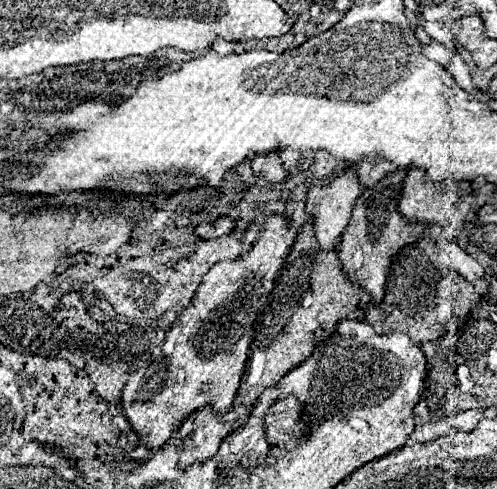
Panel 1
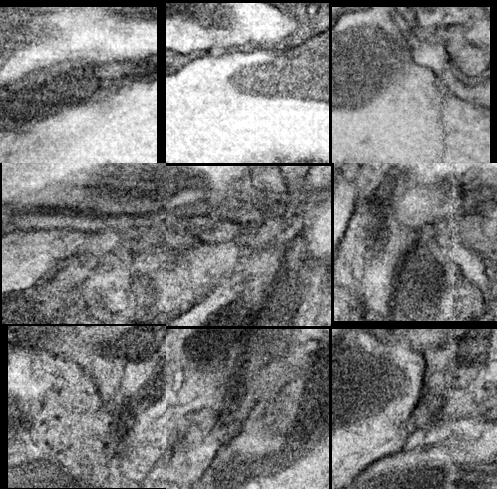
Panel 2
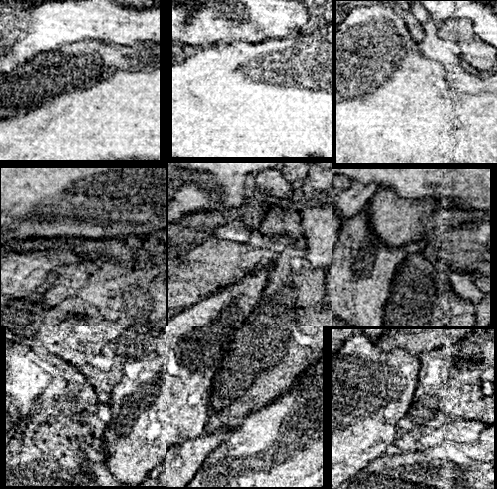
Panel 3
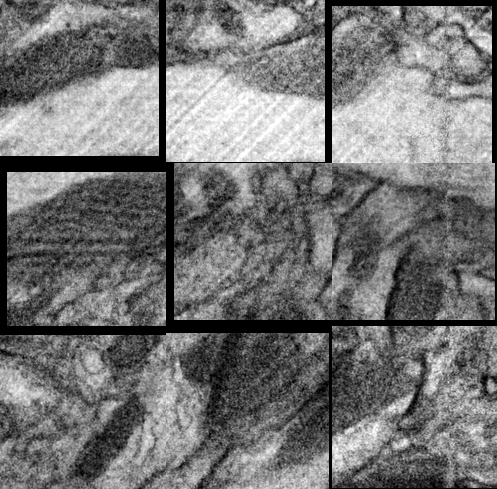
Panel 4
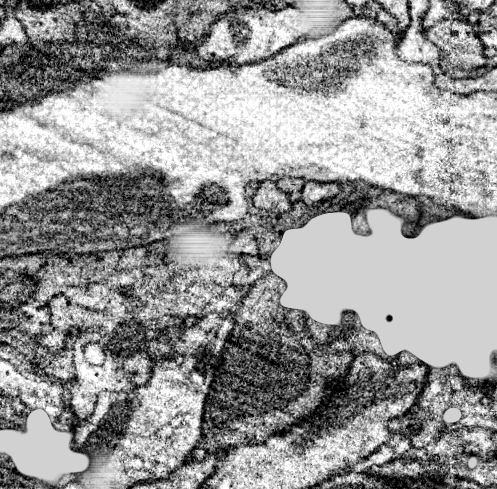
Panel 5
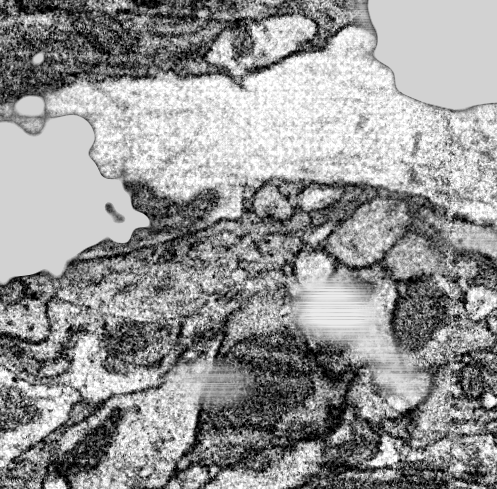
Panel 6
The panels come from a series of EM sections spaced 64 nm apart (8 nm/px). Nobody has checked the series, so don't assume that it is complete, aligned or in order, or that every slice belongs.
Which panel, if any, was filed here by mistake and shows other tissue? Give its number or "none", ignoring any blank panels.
none

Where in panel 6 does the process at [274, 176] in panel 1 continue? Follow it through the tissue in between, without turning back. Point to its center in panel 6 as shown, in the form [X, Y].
[269, 202]

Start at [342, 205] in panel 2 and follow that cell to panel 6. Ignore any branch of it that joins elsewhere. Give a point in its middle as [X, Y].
[314, 266]

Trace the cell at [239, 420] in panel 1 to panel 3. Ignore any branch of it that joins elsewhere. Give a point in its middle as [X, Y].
[176, 469]

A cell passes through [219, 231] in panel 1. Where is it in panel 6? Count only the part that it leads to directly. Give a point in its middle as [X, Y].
[245, 250]

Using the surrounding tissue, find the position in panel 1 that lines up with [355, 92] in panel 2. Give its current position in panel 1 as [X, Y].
[362, 86]

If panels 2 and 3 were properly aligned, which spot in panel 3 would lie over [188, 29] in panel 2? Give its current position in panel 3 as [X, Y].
[197, 19]

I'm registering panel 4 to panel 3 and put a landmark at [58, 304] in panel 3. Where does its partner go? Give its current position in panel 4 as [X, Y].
[64, 308]

